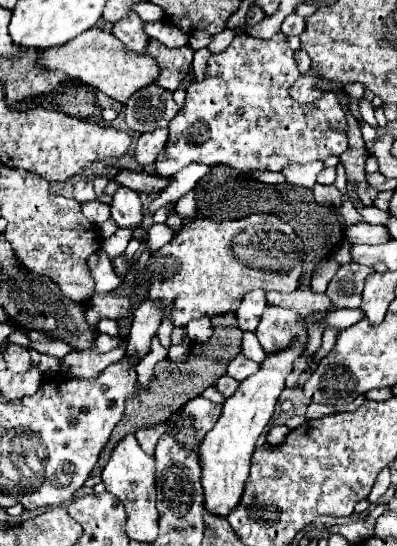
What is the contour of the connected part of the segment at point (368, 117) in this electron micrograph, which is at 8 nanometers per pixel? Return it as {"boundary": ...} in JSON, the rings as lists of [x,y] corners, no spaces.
{"boundary":[[[364,97],[359,98],[359,111],[361,117],[365,122],[367,122],[373,127],[377,127],[377,121],[374,116],[374,109],[372,107],[372,104]]]}

